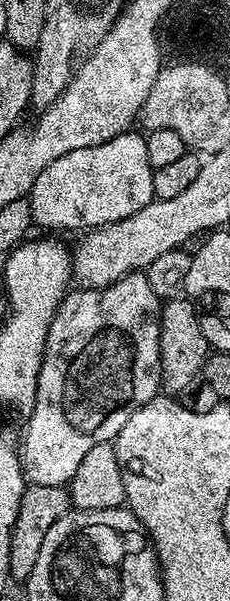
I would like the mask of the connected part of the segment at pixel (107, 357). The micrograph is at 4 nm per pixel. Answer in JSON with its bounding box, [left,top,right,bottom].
[19,271,162,486]

